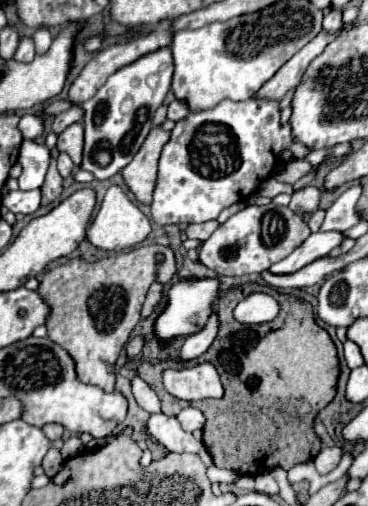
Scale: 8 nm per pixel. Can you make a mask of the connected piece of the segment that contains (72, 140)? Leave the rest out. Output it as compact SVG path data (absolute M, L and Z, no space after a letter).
M73 123L65 131L57 135L57 149L67 153L75 165L81 165L81 151L83 151L83 125Z

